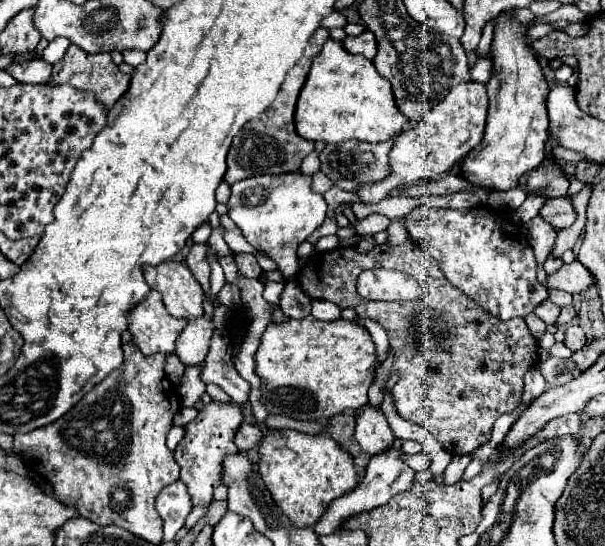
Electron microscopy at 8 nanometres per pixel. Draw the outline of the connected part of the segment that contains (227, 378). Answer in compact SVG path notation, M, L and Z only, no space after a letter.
M216 329L212 343L210 343L208 357L204 361L202 379L204 383L220 385L230 395L230 399L234 399L236 403L246 403L248 393L250 393L250 383L244 381L234 369L232 355L234 351L232 351L230 339L226 337L222 329Z

